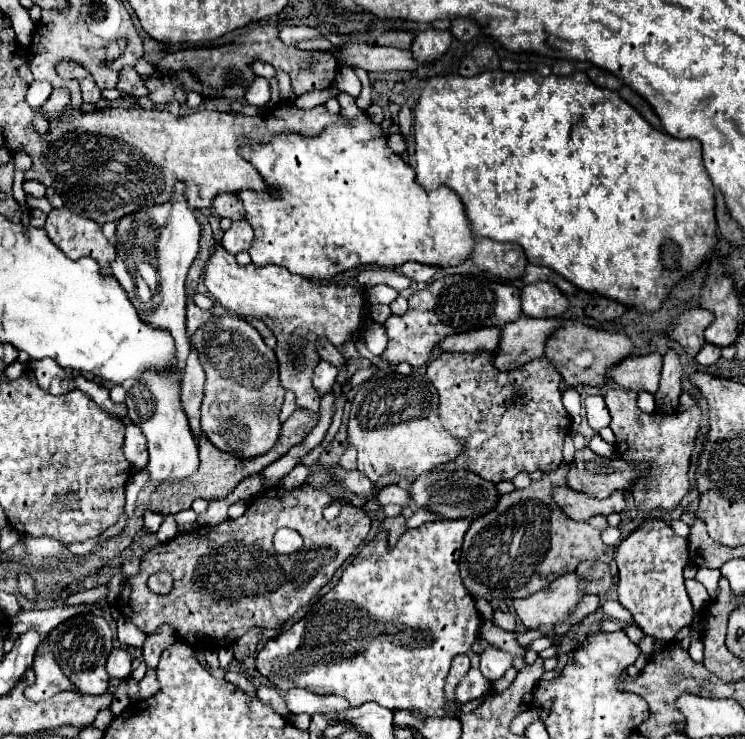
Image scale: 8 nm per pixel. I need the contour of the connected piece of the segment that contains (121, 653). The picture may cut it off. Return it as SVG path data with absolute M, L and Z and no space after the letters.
M114 648L110 652L110 658L108 658L108 664L106 664L106 670L110 674L110 678L118 678L118 680L124 680L130 676L132 672L132 666L130 666L130 654L126 648Z

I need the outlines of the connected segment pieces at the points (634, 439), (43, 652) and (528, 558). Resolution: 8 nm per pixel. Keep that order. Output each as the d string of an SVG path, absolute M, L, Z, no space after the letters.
M612 388L604 394L606 406L610 410L610 428L616 434L616 450L620 450L622 460L634 462L634 464L648 464L650 470L646 476L636 484L632 490L632 498L636 502L636 508L640 512L652 512L652 510L674 510L680 500L686 496L690 488L688 480L688 468L690 468L690 456L694 450L694 438L700 428L700 406L694 406L680 414L646 414L636 406L638 394L634 390L624 388Z
M42 646L38 648L32 668L36 672L36 682L26 688L26 696L30 700L46 700L46 698L50 698L62 690L74 690L76 692L76 688L62 674L60 666L56 664L54 654L48 648L42 648Z
M562 464L556 472L542 476L524 490L502 494L490 512L472 522L464 536L460 574L466 590L474 598L514 600L532 596L558 576L574 572L584 560L608 564L614 558L614 548L600 540L600 532L608 526L604 516L576 522L568 520L568 516L552 504L550 490L554 484L566 484L566 472L566 464Z

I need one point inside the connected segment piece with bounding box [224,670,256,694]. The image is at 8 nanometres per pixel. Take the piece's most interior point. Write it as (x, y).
(238, 678)

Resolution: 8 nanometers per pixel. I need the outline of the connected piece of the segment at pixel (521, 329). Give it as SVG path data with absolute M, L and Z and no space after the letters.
M520 316L500 330L500 346L492 360L494 368L508 372L544 354L544 344L560 320L540 320Z

